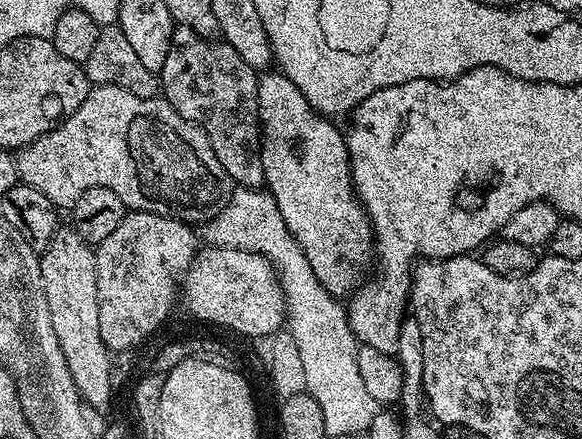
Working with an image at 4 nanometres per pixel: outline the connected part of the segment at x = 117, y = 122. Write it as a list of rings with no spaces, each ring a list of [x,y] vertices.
[[[94,85],[90,94],[70,117],[52,131],[26,146],[17,154],[21,184],[44,191],[59,210],[69,210],[92,187],[108,187],[116,191],[127,210],[174,217],[187,223],[205,223],[226,206],[232,192],[230,177],[220,167],[220,159],[212,151],[212,143],[200,127],[184,119],[166,102],[165,97],[141,97],[124,91],[124,87]]]

